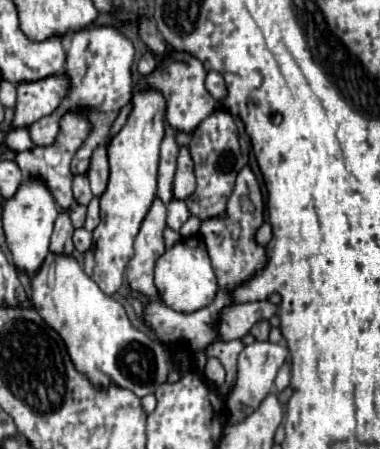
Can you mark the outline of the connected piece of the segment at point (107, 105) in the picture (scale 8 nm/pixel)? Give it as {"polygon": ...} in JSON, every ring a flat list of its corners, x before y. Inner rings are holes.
{"polygon":[[90,26,80,30,72,40,72,46,68,50,68,62,66,62,66,72,72,74,72,94,68,94,68,98,64,98,64,102,50,116,44,116,30,126,32,140,38,146,52,144,60,130,60,114,82,108,84,114,88,114,90,122,94,124,94,130,86,138,84,146,76,152,76,158,72,160,72,172,84,174,88,170,88,162,94,148,100,144,108,144,108,132,112,122,116,120,120,108,132,98,132,90,134,90,132,62,134,62,134,44,116,26]]}

